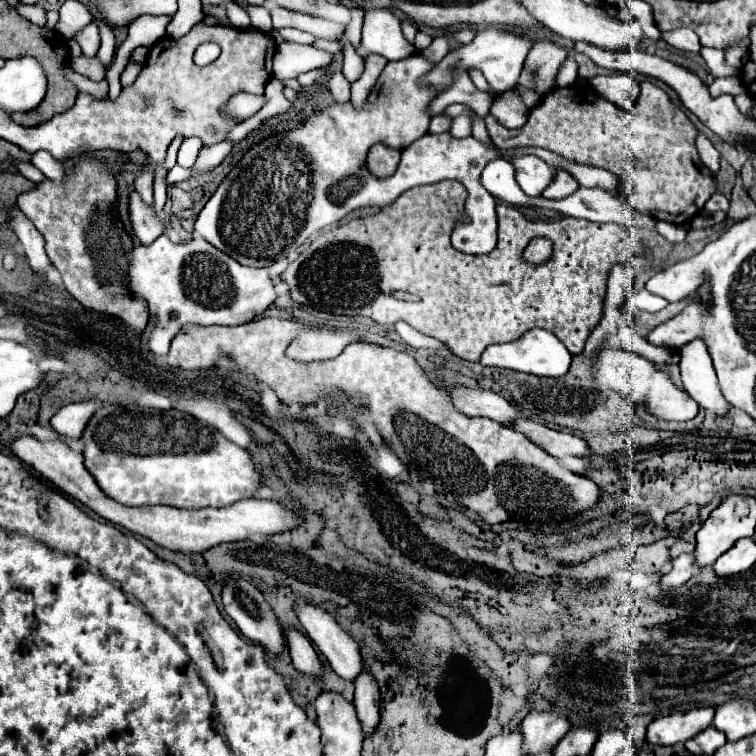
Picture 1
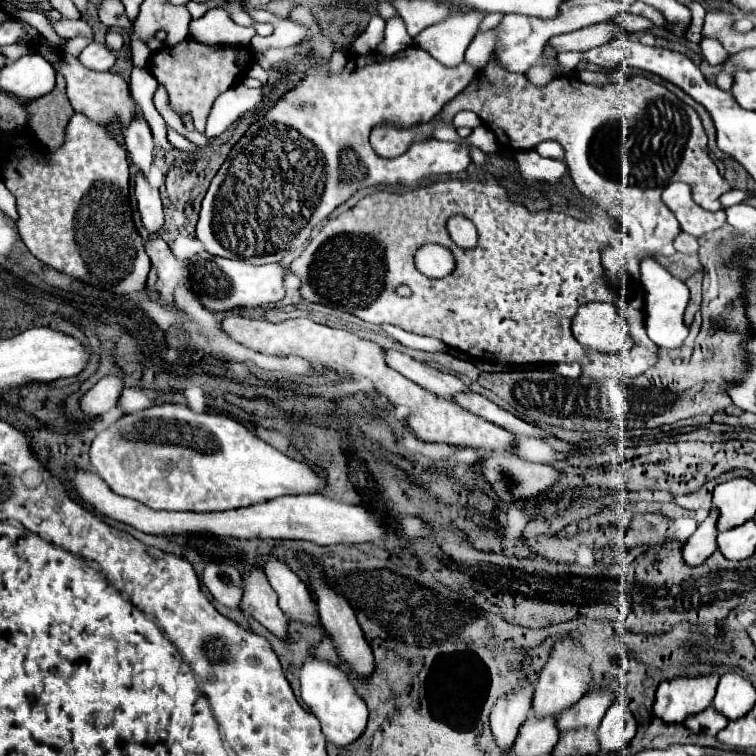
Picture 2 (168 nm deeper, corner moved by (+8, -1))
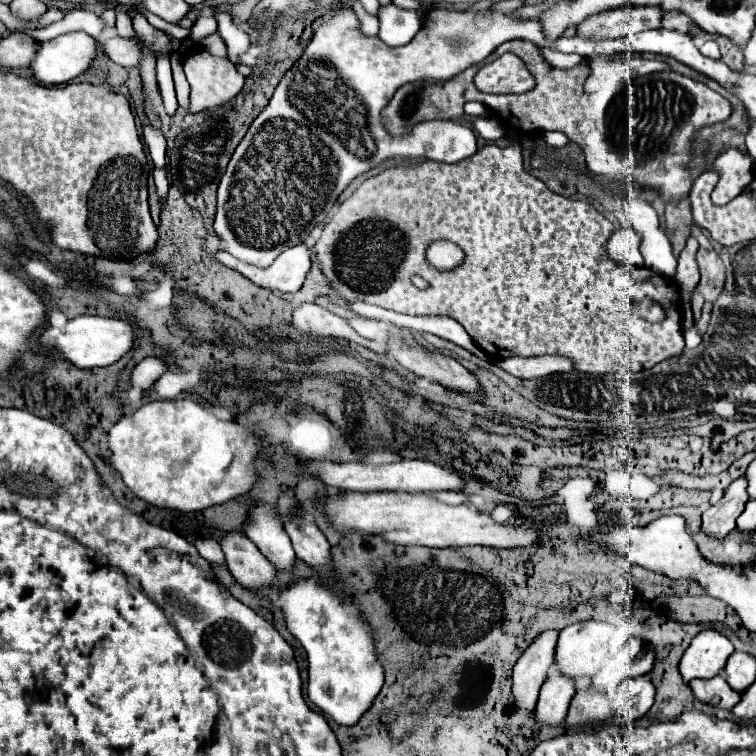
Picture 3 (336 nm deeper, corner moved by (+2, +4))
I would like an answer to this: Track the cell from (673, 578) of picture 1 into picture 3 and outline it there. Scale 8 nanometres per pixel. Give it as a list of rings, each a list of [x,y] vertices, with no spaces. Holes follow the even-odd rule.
[[[737,478],[725,490],[723,498],[715,506],[703,512],[703,532],[707,536],[715,536],[717,540],[723,540],[735,528],[735,520],[743,512],[747,502],[745,488],[747,482],[743,478]]]

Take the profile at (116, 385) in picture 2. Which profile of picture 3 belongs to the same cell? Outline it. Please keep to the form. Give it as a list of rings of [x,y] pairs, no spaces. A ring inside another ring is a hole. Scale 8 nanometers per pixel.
[[[145,358],[141,360],[139,364],[135,364],[135,368],[131,370],[131,378],[129,378],[129,384],[131,388],[141,388],[141,390],[149,390],[151,384],[167,370],[169,366],[159,360],[159,358]]]

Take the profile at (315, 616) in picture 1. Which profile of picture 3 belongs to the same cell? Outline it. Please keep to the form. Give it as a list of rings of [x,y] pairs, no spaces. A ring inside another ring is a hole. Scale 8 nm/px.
[[[261,504],[249,514],[245,522],[245,534],[279,572],[293,572],[297,558],[291,540],[269,506]]]

